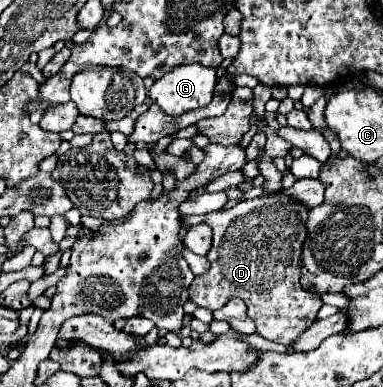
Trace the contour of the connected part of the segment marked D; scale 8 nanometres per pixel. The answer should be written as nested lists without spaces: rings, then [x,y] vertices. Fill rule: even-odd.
[[[278,192],[278,196],[258,196],[238,202],[228,210],[210,212],[206,224],[214,230],[214,242],[206,258],[212,266],[206,274],[194,278],[190,300],[214,312],[230,298],[242,298],[248,316],[256,322],[256,332],[272,342],[290,346],[302,330],[310,328],[322,306],[318,294],[306,292],[298,284],[306,216],[308,208],[292,202],[284,192]]]

